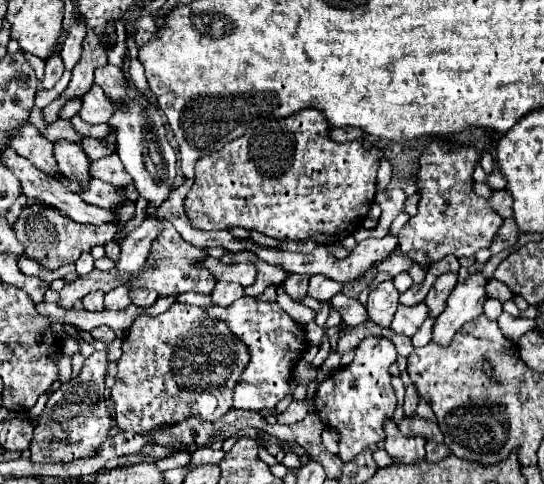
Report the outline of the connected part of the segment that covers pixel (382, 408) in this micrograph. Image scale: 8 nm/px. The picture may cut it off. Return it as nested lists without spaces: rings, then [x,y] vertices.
[[[368,336],[358,344],[352,364],[338,368],[324,382],[320,382],[320,392],[314,396],[314,410],[328,428],[334,428],[340,434],[338,448],[344,462],[354,462],[366,446],[380,444],[384,440],[384,424],[390,416],[394,416],[398,406],[394,388],[390,384],[392,374],[388,372],[394,362],[394,344],[378,336]]]

